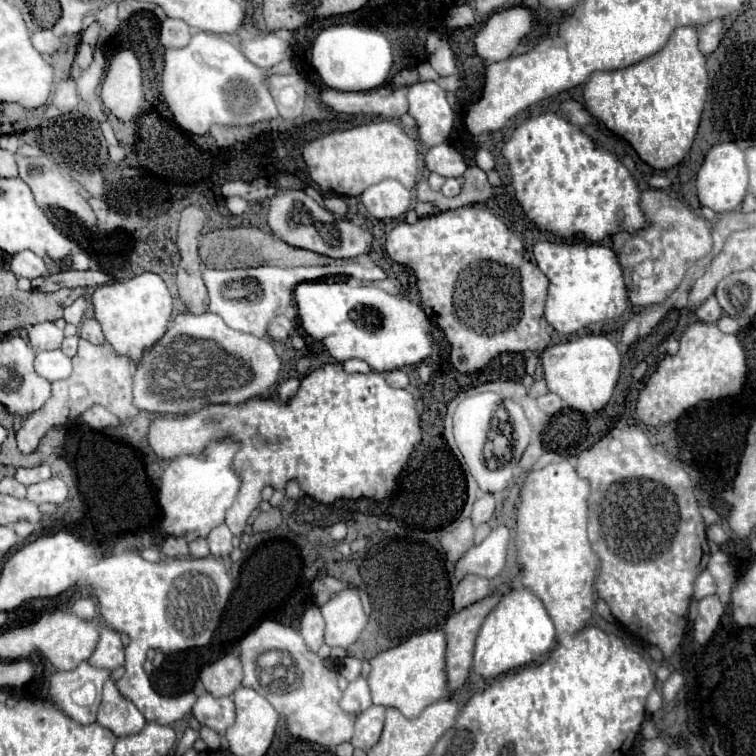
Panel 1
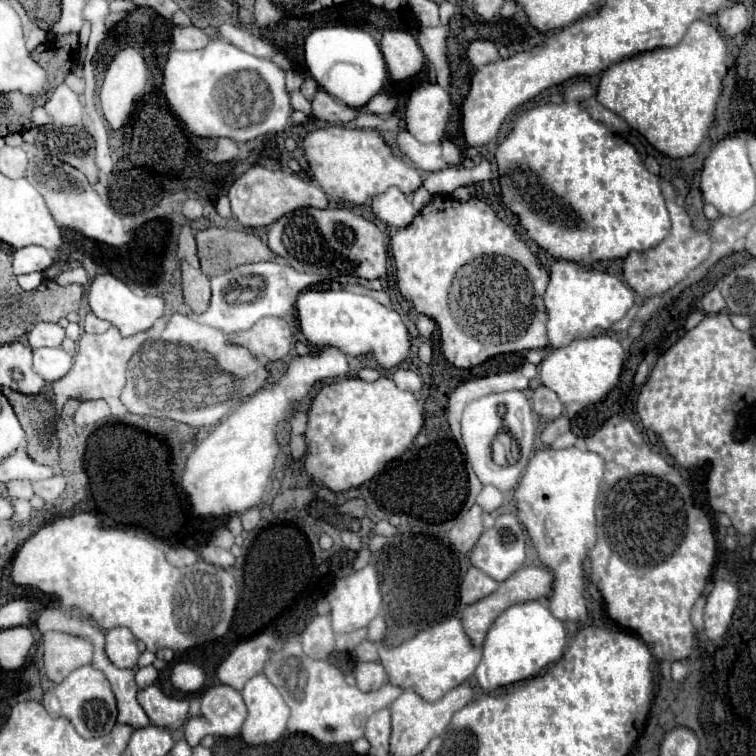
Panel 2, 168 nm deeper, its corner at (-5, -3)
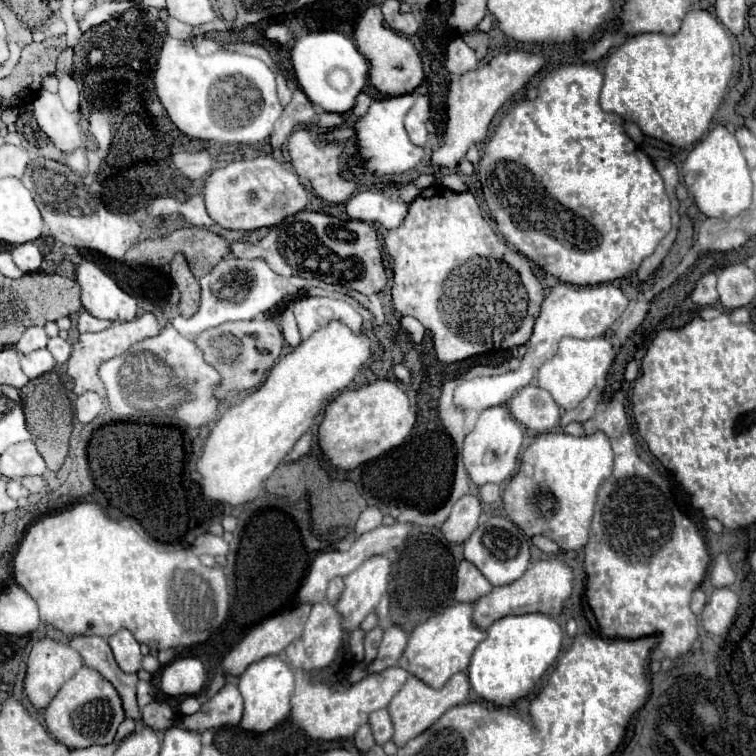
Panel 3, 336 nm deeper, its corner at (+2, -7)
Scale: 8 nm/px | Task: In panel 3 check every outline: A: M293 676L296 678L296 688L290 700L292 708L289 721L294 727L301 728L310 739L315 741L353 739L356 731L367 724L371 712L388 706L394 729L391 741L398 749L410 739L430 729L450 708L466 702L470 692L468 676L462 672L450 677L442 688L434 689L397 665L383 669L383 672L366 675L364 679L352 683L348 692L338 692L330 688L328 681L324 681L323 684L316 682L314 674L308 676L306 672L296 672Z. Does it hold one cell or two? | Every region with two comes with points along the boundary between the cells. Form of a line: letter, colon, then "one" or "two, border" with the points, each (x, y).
A: two, border (411, 675), (401, 685), (388, 705)

